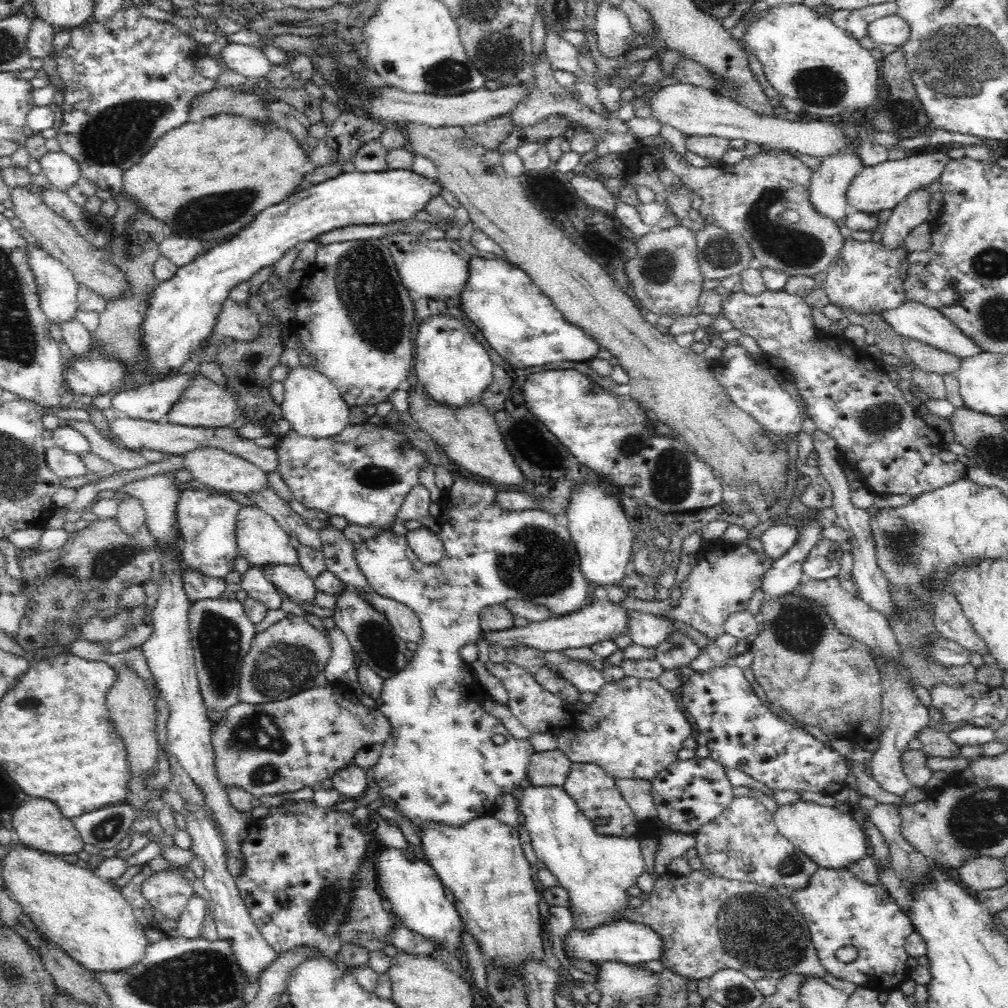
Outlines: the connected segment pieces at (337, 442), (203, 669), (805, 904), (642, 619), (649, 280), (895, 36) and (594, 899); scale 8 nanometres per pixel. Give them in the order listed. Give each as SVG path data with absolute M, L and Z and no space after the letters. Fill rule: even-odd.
M369 422L353 424L346 426L340 434L334 434L334 436L326 438L314 438L310 436L300 436L296 434L293 430L288 431L287 435L279 438L278 446L274 447L276 455L278 455L278 473L284 482L289 486L289 489L292 492L292 498L302 504L306 508L317 508L326 512L329 516L344 516L349 524L358 525L358 526L375 526L375 528L389 528L396 520L396 514L400 510L400 506L404 504L407 494L416 486L419 482L418 474L424 467L429 467L428 459L426 455L420 450L414 448L410 444L410 440L407 436L400 432L397 433L388 428L386 424L384 426L372 425Z
M238 599L198 600L192 602L189 626L194 644L195 668L212 728L220 724L226 710L239 700L241 666L250 651L255 625L248 620L244 604Z
M819 868L812 874L810 882L805 888L791 890L791 893L791 901L803 914L809 925L817 957L826 972L836 978L854 982L857 986L869 986L882 995L887 994L890 990L899 990L901 984L909 978L909 971L912 968L906 964L909 954L905 951L905 940L913 931L912 921L892 898L885 886L882 884L868 885L846 869ZM844 946L856 948L857 958L852 962L841 962L836 957L836 950L844 948Z
M629 610L629 632L634 644L658 649L677 632L671 620L656 617L648 612Z
M683 225L652 230L635 240L637 256L625 263L626 275L634 291L634 300L640 307L657 315L676 318L680 315L702 313L698 299L703 291L704 276L697 259L696 232Z
M897 14L875 20L867 28L867 36L872 38L874 46L892 44L902 46L910 36L910 25Z
M516 786L510 793L520 802L519 808L525 816L524 825L537 858L544 862L545 868L556 877L558 887L569 894L573 928L592 930L602 924L614 924L622 920L622 915L618 914L629 906L627 891L630 887L637 886L638 877L645 871L641 840L632 836L603 835L596 832L596 823L585 816L562 786Z

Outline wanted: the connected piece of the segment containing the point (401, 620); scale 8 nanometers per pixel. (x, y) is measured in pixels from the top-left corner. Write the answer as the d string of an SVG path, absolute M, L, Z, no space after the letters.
M362 589L356 590L369 602L374 609L382 612L388 623L392 626L393 633L406 642L417 643L422 640L422 624L410 607L402 605L391 598L386 598L378 593L366 593Z

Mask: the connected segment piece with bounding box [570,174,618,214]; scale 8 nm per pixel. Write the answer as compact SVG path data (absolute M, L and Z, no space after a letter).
M576 176L570 177L570 182L578 196L584 199L586 205L590 204L591 207L602 209L603 211L612 214L616 210L616 198L610 195L606 190L604 183L600 180L593 180L590 176Z

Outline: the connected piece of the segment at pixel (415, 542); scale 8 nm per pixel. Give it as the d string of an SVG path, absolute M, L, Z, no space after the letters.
M424 526L408 531L405 539L418 560L424 564L432 565L444 558L444 543L440 535Z

